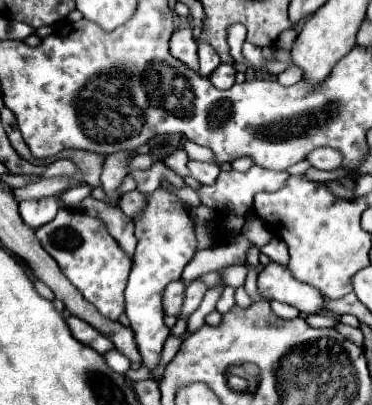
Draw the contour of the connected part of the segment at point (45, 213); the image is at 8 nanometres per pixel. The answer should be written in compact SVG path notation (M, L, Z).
M43 197L39 201L21 201L19 215L31 229L39 229L39 225L45 225L55 217L57 209L57 197Z

